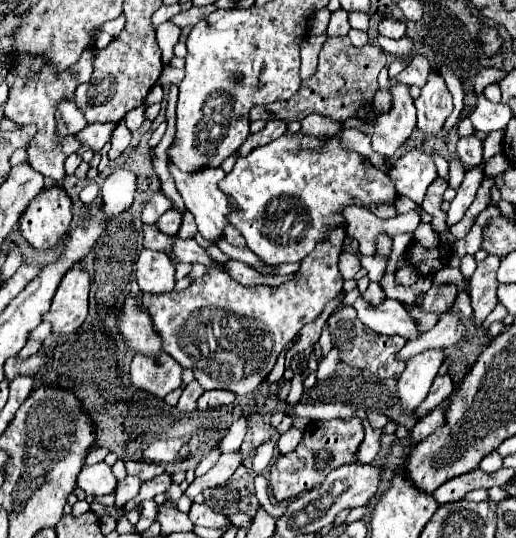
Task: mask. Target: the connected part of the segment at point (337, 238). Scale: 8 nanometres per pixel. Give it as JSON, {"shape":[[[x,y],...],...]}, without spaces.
{"shape":[[[346,224],[332,226],[324,242],[302,260],[294,278],[280,286],[246,288],[232,280],[222,264],[208,266],[206,274],[194,280],[186,290],[166,294],[144,294],[144,306],[154,318],[154,330],[166,342],[164,350],[174,360],[192,368],[204,390],[230,390],[234,394],[250,394],[270,374],[280,352],[298,332],[314,322],[324,306],[342,292],[342,276],[338,272],[338,256],[342,254]]]}

